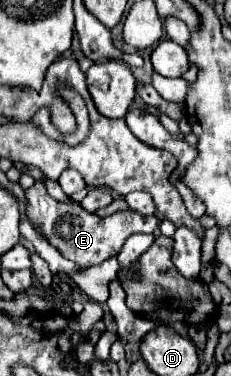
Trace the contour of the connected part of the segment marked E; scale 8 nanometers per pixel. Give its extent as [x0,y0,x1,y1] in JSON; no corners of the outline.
[26,182,158,270]

